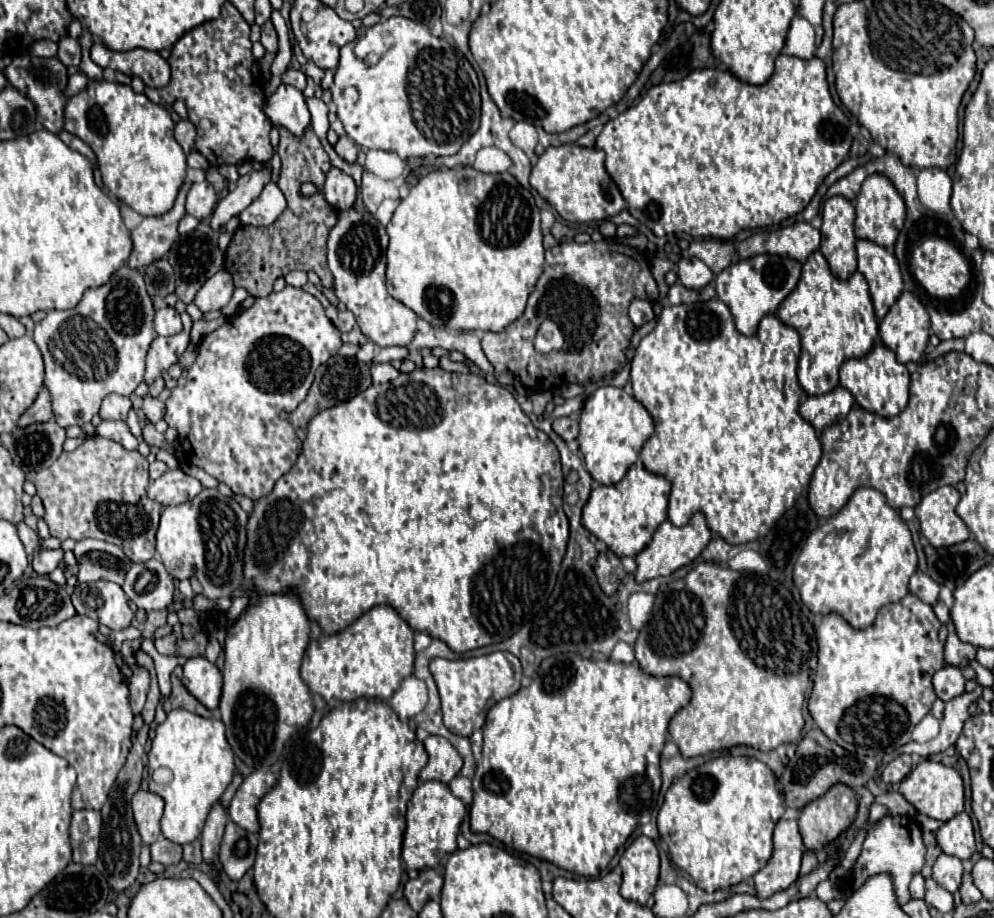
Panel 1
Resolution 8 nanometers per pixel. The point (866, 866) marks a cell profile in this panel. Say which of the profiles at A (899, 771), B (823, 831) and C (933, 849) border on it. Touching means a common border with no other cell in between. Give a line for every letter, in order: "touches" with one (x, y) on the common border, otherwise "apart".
A: apart
B: apart
C: touches (925, 851)

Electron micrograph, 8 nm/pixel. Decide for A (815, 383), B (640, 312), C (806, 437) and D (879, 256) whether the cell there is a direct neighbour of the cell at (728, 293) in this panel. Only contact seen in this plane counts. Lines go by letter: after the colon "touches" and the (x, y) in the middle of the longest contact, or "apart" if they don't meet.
A: touches (791, 291)
B: apart
C: touches (734, 320)
D: apart

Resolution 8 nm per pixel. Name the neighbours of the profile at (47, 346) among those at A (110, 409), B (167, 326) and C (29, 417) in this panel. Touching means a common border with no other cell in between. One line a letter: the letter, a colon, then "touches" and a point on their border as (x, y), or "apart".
A: touches (107, 395)
B: touches (153, 321)
C: touches (50, 401)

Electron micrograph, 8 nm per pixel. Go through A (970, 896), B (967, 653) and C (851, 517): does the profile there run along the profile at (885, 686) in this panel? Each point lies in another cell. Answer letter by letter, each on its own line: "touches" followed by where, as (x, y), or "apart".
A: apart
B: touches (943, 654)
C: touches (871, 623)

